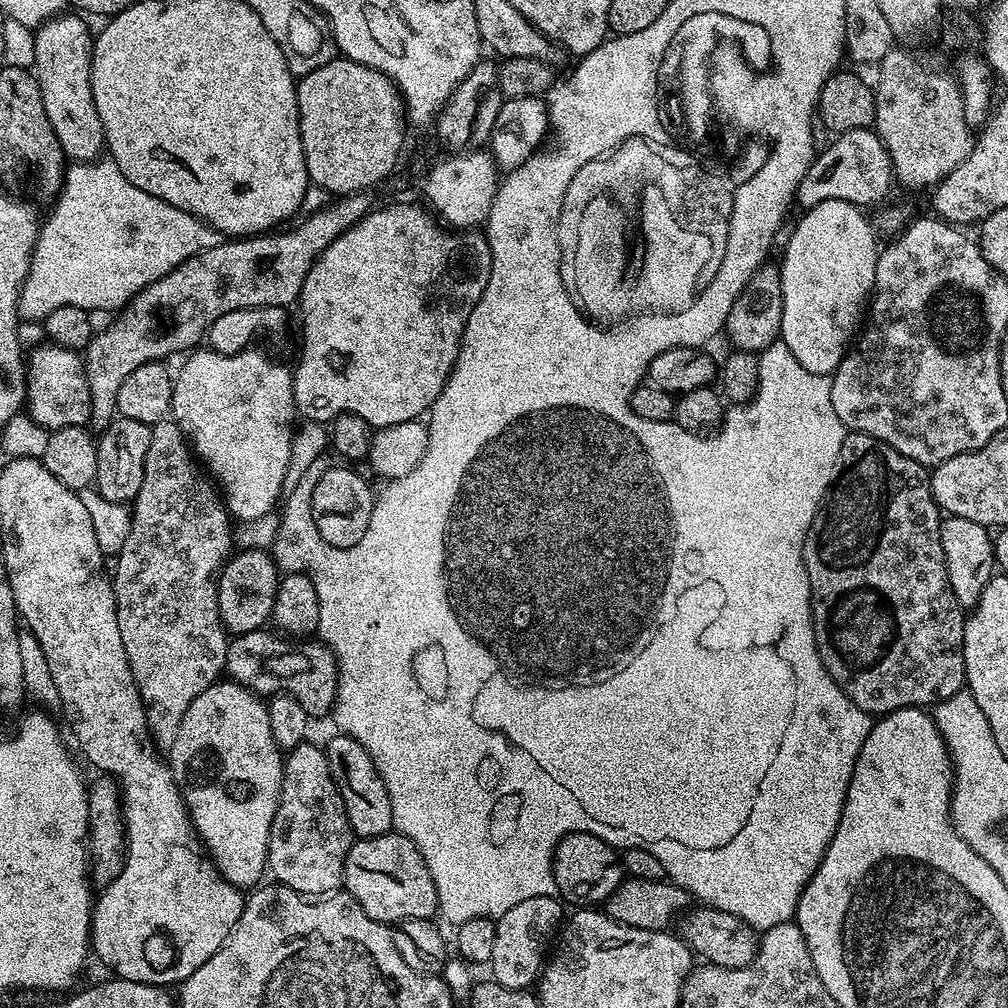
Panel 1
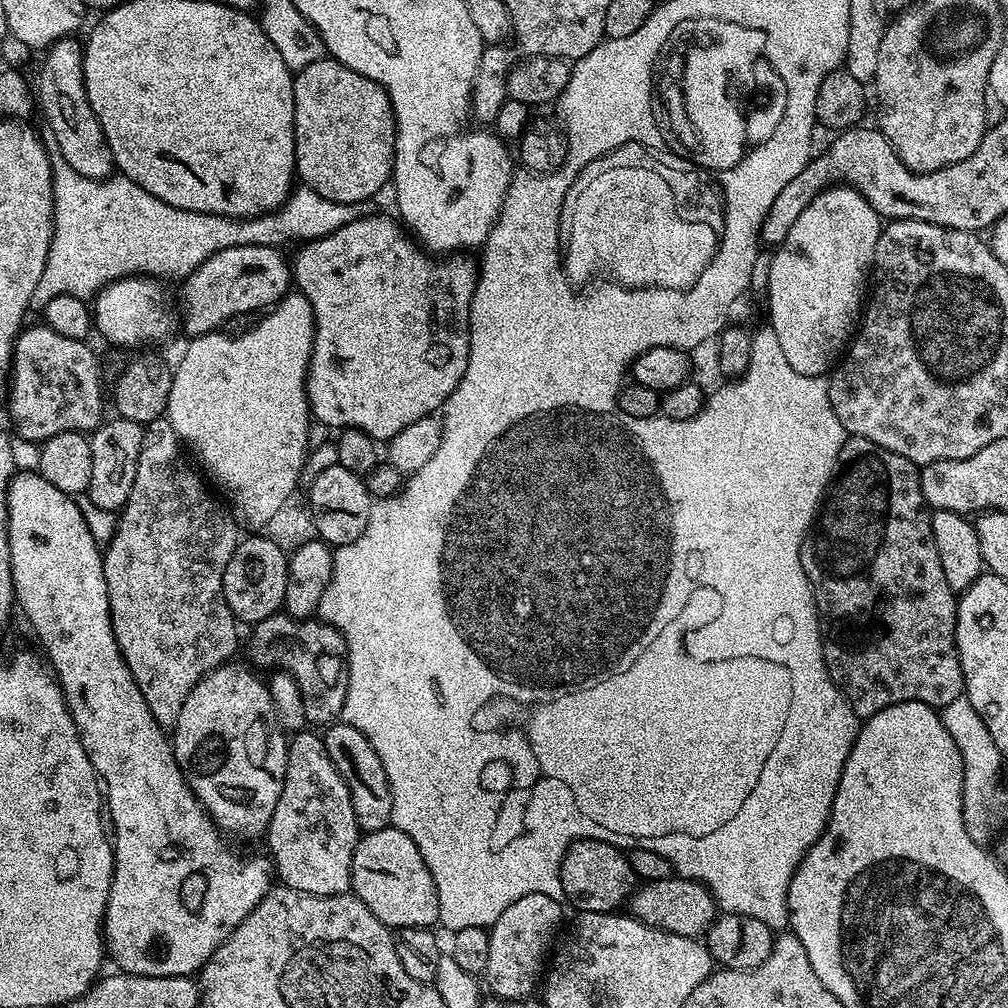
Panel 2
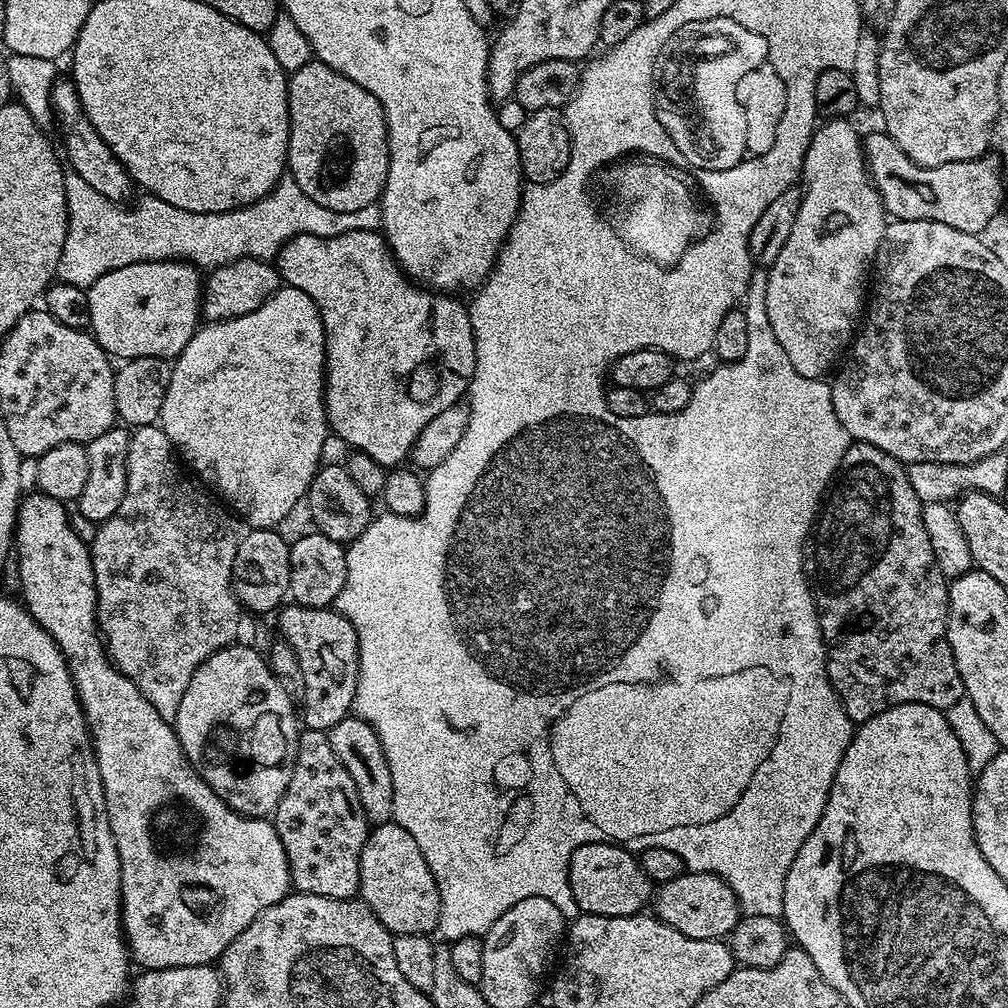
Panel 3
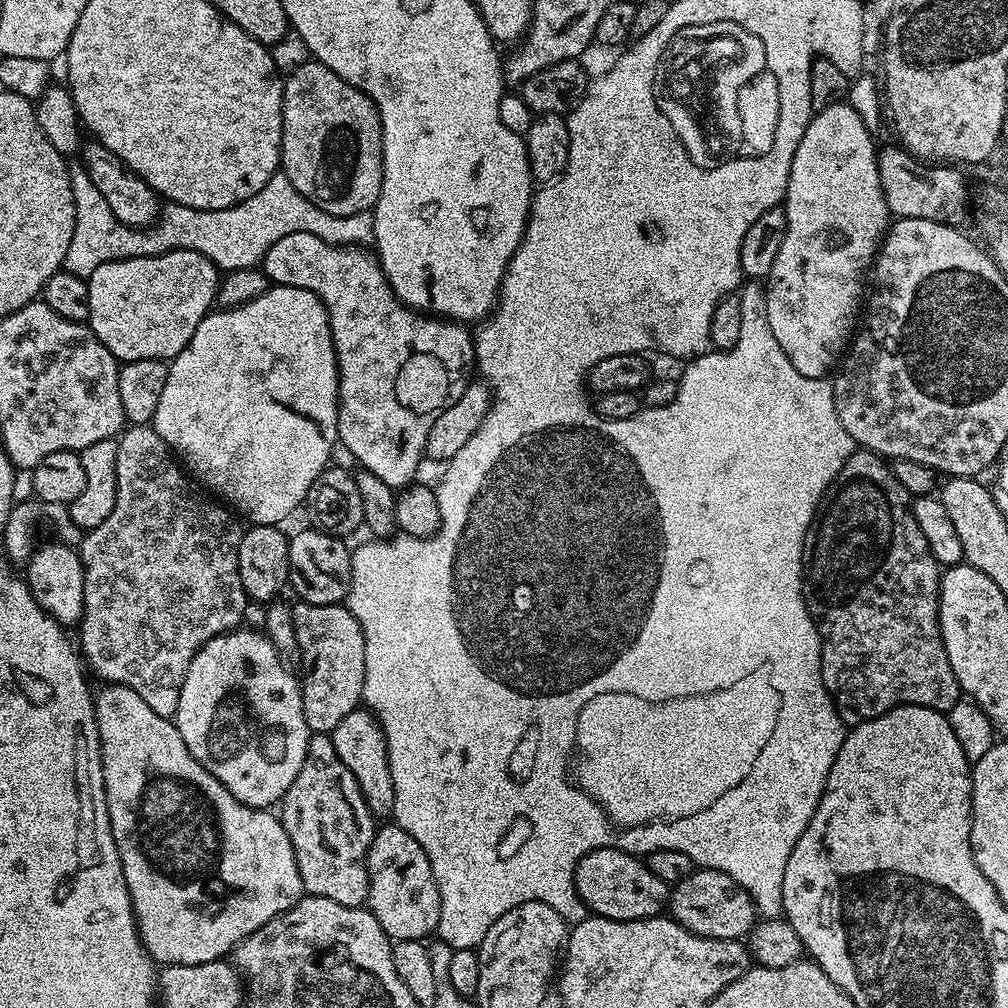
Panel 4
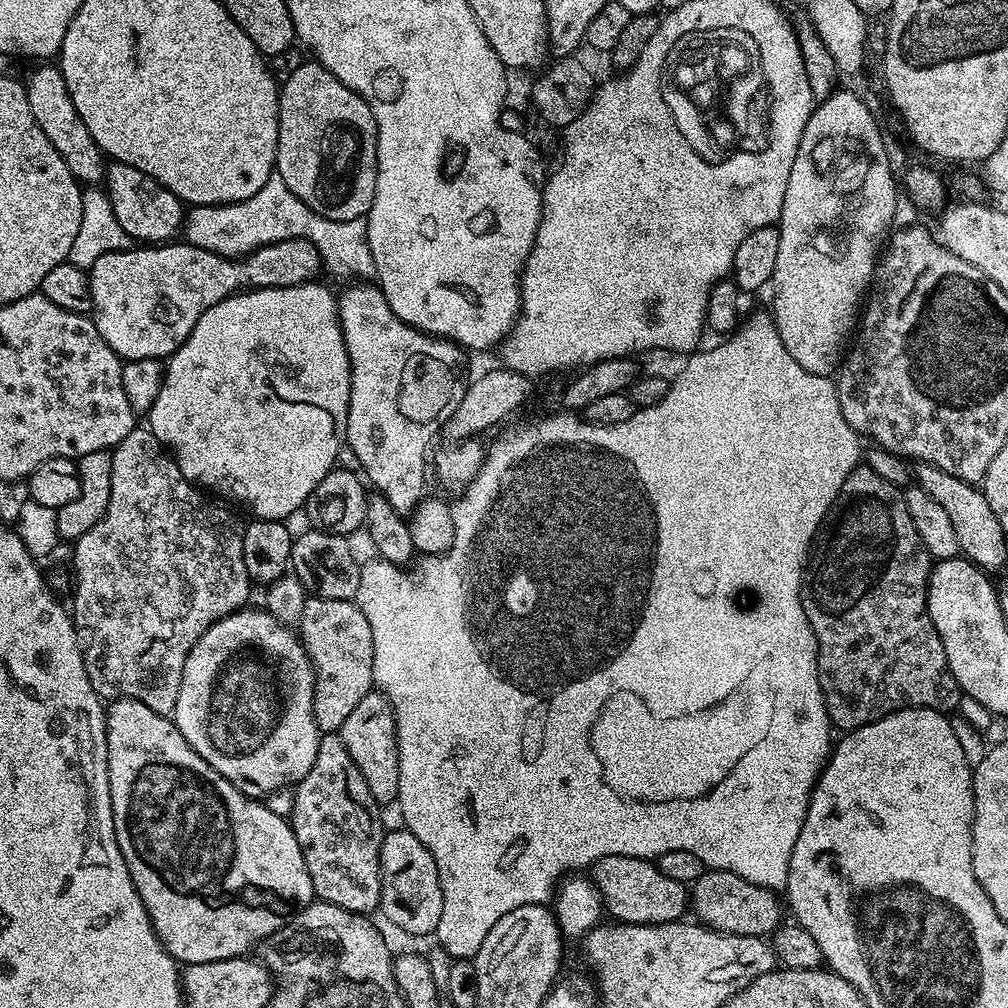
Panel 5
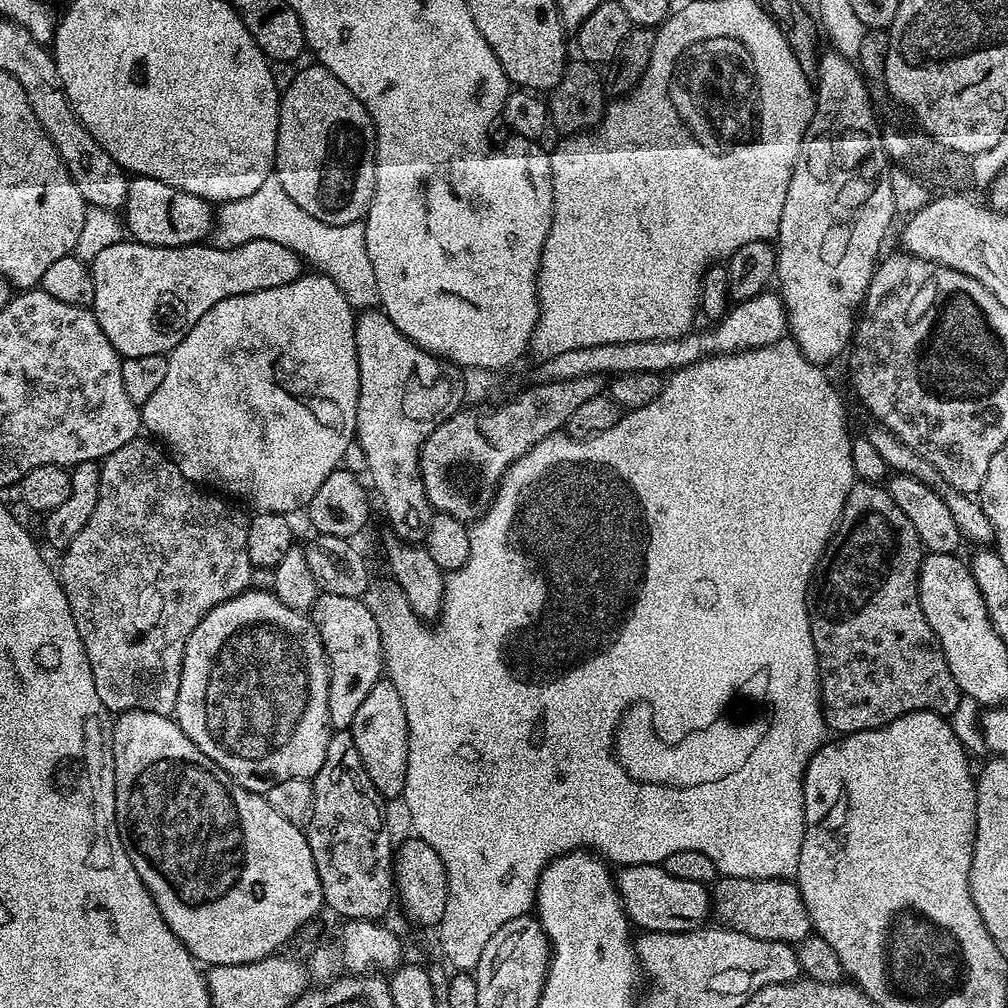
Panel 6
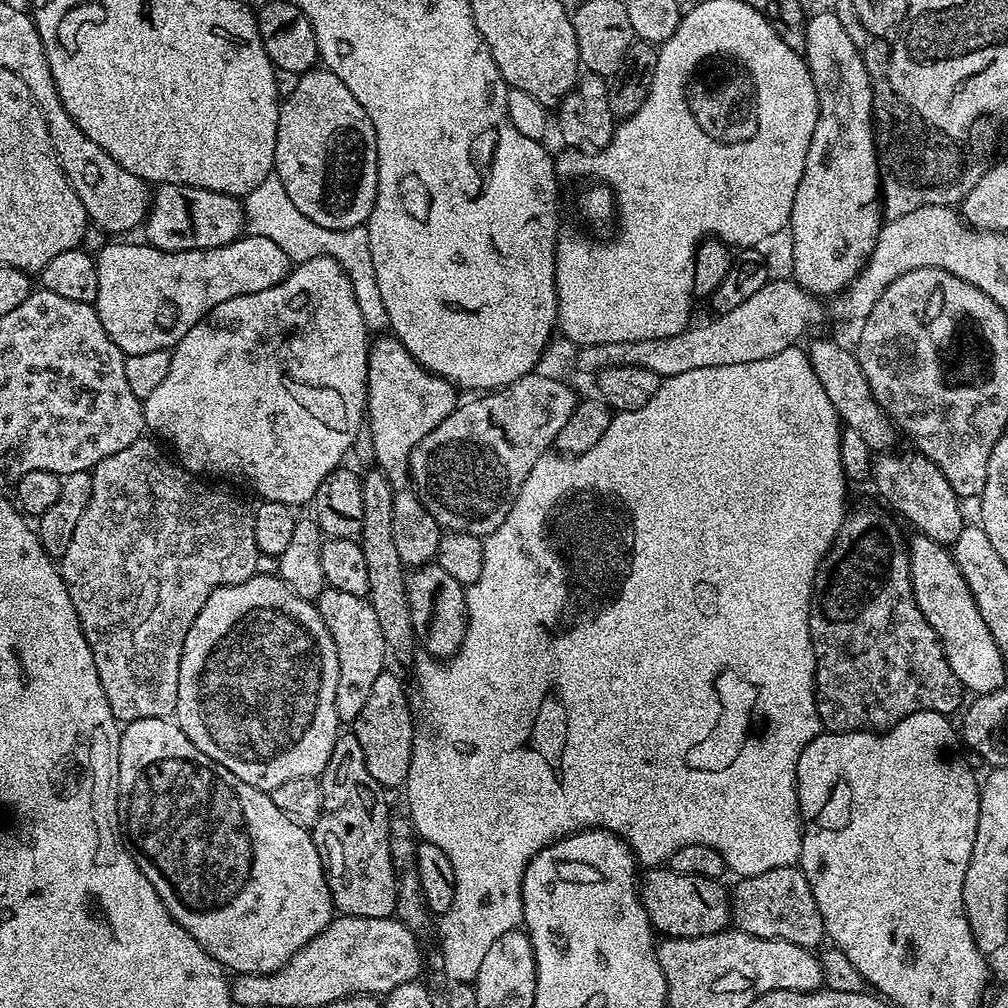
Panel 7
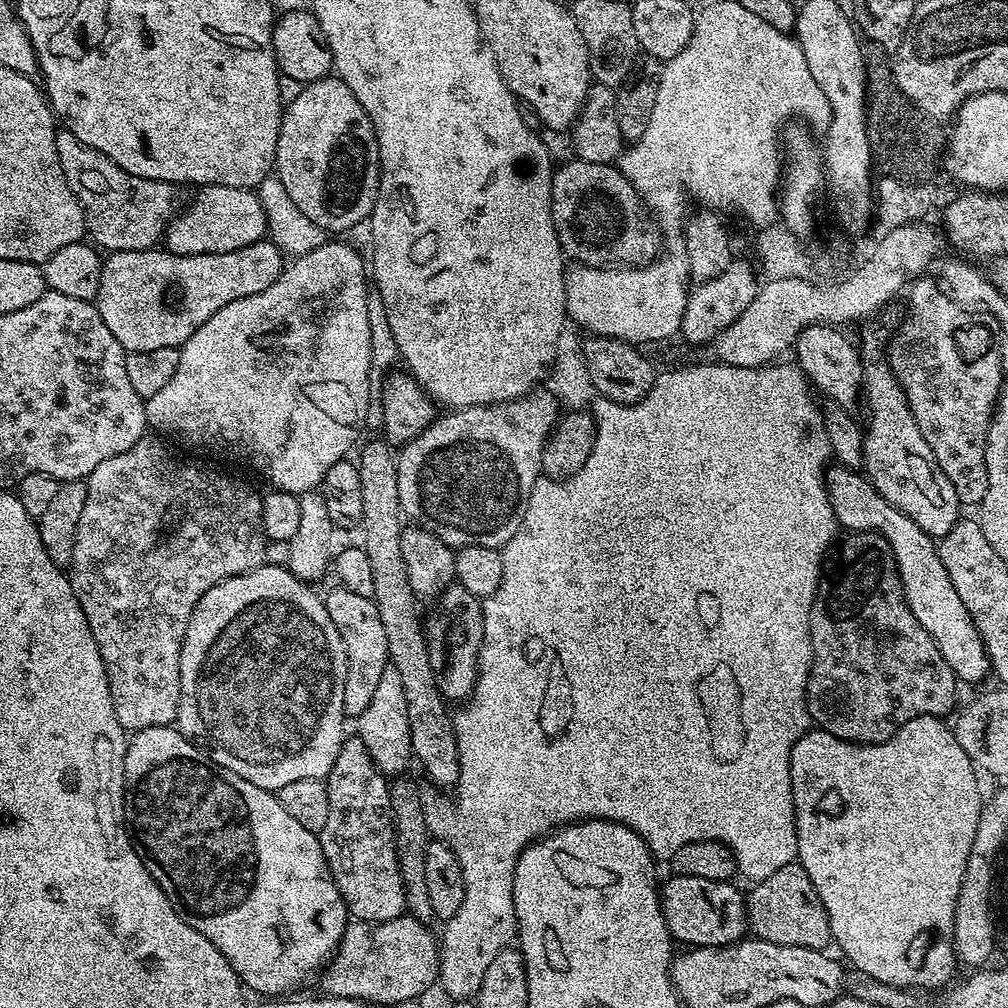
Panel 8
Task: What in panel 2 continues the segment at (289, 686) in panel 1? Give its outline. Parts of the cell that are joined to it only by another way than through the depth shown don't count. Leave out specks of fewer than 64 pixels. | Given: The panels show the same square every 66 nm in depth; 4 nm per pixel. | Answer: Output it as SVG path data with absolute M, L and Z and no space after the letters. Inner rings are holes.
M283 610L251 625L249 632L252 633L246 636L247 663L257 669L289 672L294 682L298 682L298 690L302 690L308 724L331 725L346 702L348 685L348 647L341 632L319 618L289 616Z

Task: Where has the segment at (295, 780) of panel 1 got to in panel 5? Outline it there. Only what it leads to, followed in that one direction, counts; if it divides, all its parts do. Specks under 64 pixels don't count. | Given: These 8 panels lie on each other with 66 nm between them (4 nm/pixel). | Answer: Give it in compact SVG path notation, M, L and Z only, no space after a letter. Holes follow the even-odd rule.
M321 735L314 766L310 766L300 783L295 785L294 810L290 817L294 838L298 838L302 858L306 858L306 870L310 870L316 900L325 900L327 904L342 906L342 910L361 914L372 914L372 911L375 913L379 909L382 890L380 851L386 831L386 825L380 821L380 812L381 805L377 804L374 794L370 794L370 786L366 786L362 770L354 766L354 758L346 754L346 746L342 746L340 735Z

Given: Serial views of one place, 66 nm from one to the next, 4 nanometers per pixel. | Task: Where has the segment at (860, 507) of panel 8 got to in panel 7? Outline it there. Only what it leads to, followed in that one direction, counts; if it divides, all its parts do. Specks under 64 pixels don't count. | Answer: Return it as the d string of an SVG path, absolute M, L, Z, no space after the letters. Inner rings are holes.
M916 534L913 537L907 545L914 598L926 622L934 626L934 634L938 634L942 642L950 670L958 674L961 684L972 694L996 692L1005 687L1006 665L1002 662L998 642L994 642L990 626L986 626L982 614L978 614L978 602L974 602L974 594L970 594L970 586L966 586L966 578L962 578L951 551L925 536Z

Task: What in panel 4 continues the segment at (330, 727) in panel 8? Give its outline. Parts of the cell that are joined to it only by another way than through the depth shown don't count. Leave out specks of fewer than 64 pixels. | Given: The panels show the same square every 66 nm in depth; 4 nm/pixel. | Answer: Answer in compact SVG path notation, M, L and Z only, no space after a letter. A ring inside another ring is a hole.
M241 626L210 638L204 643L202 650L198 650L198 654L194 654L194 662L190 662L190 670L186 670L186 678L182 682L182 690L178 694L178 710L174 723L176 729L182 734L182 742L186 742L190 754L194 754L194 758L198 758L198 762L202 762L202 766L206 766L206 770L210 770L210 774L214 774L214 778L218 778L218 782L222 782L222 786L226 786L226 790L230 790L230 794L234 794L234 798L238 798L238 802L251 808L268 810L279 805L280 801L284 799L286 790L290 790L290 782L294 782L294 778L298 778L298 770L302 770L302 762L306 762L310 733L304 717L304 690L298 676L295 676L288 668L291 667L280 657L280 651L268 641L263 631L251 632L248 626Z

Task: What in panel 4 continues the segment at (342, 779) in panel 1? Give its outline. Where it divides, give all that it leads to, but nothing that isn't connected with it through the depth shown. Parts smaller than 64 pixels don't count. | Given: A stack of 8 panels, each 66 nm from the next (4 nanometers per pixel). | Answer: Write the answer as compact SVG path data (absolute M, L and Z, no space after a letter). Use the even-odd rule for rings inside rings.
M361 706L346 714L330 735L334 750L338 750L338 758L342 758L342 762L346 762L346 770L354 774L354 782L358 782L362 798L366 798L366 806L370 806L372 815L377 818L391 817L394 810L394 778L390 778L388 747L380 719L367 707Z

